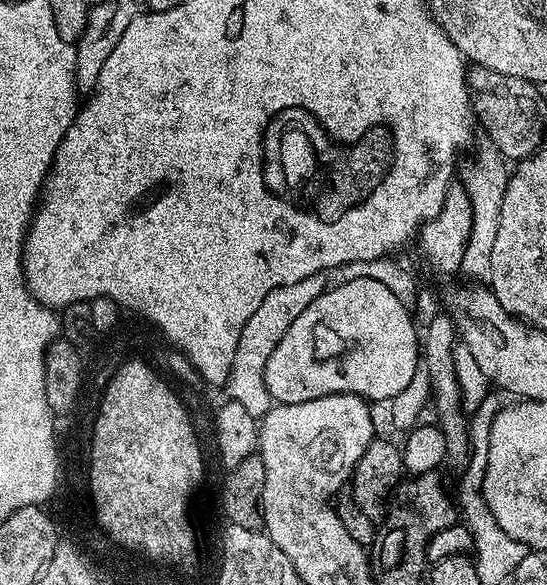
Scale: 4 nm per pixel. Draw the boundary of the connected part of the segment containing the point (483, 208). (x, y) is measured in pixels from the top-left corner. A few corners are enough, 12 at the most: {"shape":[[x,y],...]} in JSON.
{"shape":[[489,140],[464,183],[472,226],[461,273],[489,281],[510,162]]}

